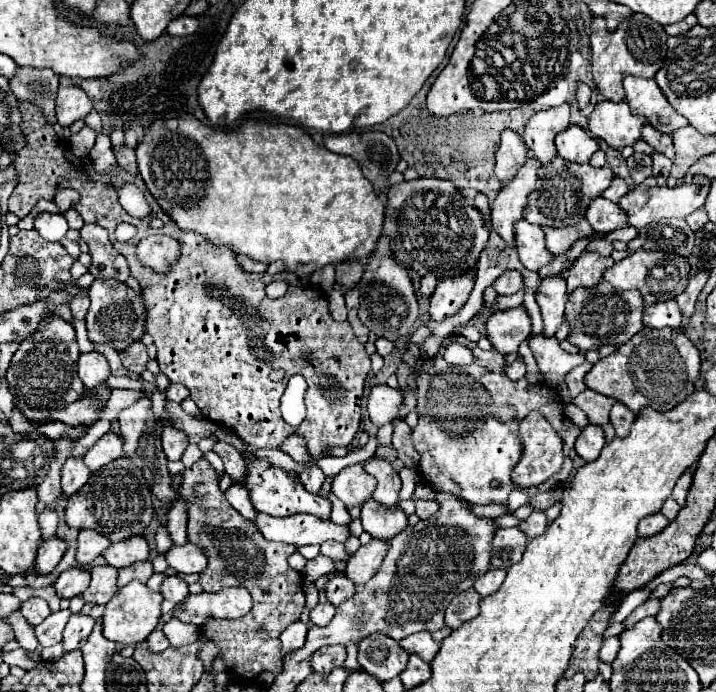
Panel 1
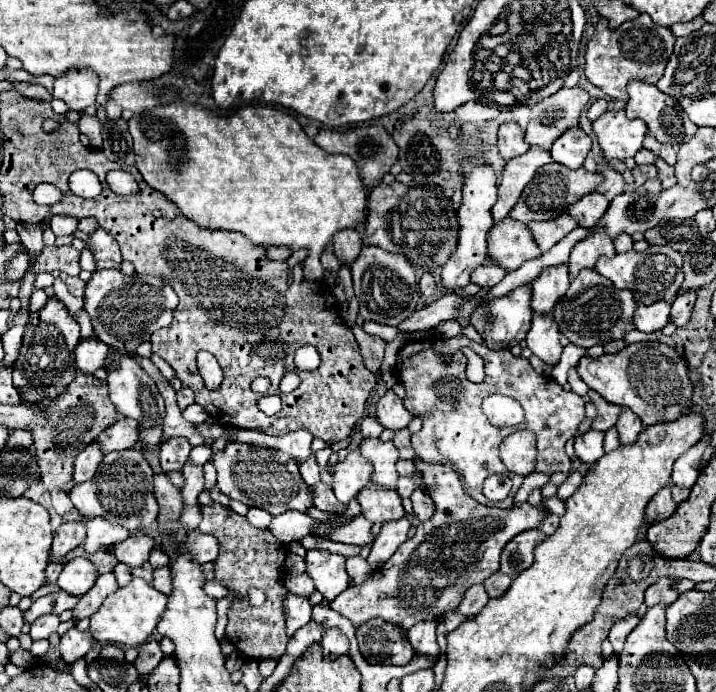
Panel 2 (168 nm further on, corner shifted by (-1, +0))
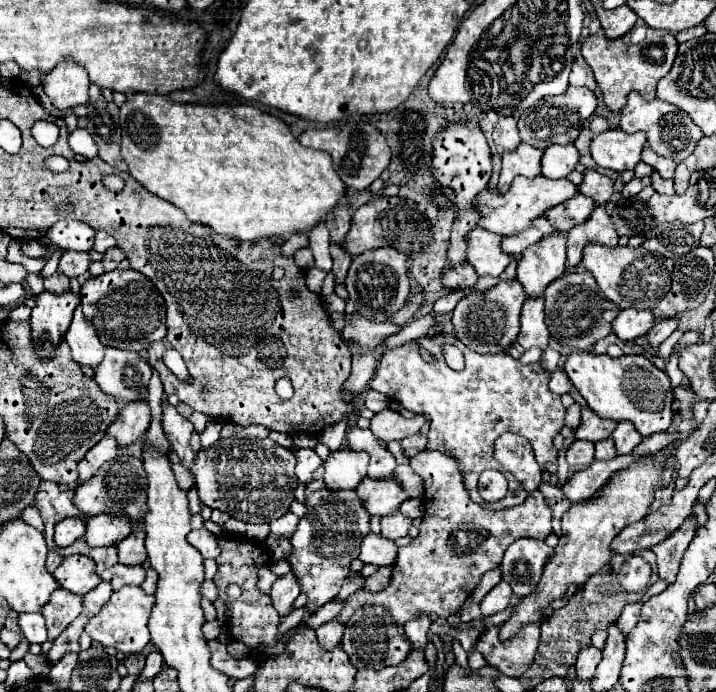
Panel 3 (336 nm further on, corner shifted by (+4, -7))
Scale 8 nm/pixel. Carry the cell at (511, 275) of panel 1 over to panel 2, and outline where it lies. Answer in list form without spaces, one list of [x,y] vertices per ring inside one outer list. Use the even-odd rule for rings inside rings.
[[[481,264],[475,272],[471,272],[471,282],[477,286],[495,286],[505,278],[505,274],[507,272],[503,272],[497,264]]]

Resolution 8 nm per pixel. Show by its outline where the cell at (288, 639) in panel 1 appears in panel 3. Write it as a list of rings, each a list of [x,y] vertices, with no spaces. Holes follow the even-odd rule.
[[[292,573],[278,577],[278,581],[274,583],[274,587],[270,591],[270,597],[272,597],[272,603],[274,603],[276,611],[280,613],[280,617],[288,617],[292,613],[294,601],[298,595],[300,595],[300,585]]]

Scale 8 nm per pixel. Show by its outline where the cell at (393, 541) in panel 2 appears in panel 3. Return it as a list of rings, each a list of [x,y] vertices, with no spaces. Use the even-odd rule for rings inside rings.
[[[396,513],[396,515],[386,515],[382,517],[382,535],[390,541],[396,541],[400,537],[406,537],[408,535],[408,529],[412,525],[412,519]]]

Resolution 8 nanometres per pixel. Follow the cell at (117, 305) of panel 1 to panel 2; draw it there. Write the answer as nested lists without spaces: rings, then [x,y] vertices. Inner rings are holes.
[[[119,268],[95,270],[85,288],[85,310],[91,316],[97,338],[117,350],[135,352],[141,342],[147,342],[151,334],[173,322],[173,310],[177,308],[177,294],[159,276],[123,274]]]

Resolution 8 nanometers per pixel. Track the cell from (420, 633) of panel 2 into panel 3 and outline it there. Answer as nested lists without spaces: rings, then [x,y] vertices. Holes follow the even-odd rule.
[[[430,617],[426,619],[412,619],[404,625],[406,637],[410,639],[414,649],[424,649],[428,643],[428,629],[430,629]]]

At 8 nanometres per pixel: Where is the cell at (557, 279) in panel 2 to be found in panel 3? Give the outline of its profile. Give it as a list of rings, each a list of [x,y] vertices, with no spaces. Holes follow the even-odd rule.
[[[550,235],[538,247],[524,251],[518,261],[516,279],[522,283],[528,297],[536,299],[544,289],[566,273],[566,235]]]

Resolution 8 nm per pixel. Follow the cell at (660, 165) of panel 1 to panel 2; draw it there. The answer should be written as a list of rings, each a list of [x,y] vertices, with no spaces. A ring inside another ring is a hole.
[[[661,158],[655,162],[657,170],[659,170],[659,180],[663,184],[663,188],[671,188],[675,184],[675,174],[673,174],[673,166],[669,166],[667,162],[663,162]]]

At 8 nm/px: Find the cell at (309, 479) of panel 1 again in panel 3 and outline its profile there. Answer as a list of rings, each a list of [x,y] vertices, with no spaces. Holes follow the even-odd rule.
[[[298,449],[296,451],[296,459],[298,459],[298,465],[296,465],[296,477],[300,483],[308,485],[312,481],[312,475],[314,471],[322,465],[320,457],[314,453],[314,449]]]

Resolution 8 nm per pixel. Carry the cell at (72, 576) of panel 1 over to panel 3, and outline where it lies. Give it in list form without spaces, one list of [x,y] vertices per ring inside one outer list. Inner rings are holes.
[[[84,555],[66,557],[60,563],[60,567],[54,571],[54,577],[62,589],[66,589],[74,595],[86,595],[100,583],[94,561]]]

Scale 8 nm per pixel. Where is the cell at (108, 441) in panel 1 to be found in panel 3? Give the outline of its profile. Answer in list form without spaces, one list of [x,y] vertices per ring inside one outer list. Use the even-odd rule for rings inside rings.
[[[146,403],[124,405],[116,421],[106,429],[106,435],[116,439],[118,447],[128,447],[138,441],[150,425],[150,409]]]

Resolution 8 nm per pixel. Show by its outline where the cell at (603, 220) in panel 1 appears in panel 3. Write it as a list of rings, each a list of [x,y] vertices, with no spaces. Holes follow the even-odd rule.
[[[580,193],[574,199],[568,199],[566,203],[560,203],[558,207],[554,207],[554,211],[548,211],[546,217],[550,219],[550,223],[554,223],[558,231],[566,233],[576,225],[586,223],[592,211],[594,211],[594,199]]]

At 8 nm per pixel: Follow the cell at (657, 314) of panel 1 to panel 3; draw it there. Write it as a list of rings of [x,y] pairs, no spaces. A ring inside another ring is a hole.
[[[622,309],[618,319],[614,319],[614,333],[620,341],[632,341],[644,337],[656,323],[652,311],[638,311],[638,309]]]

